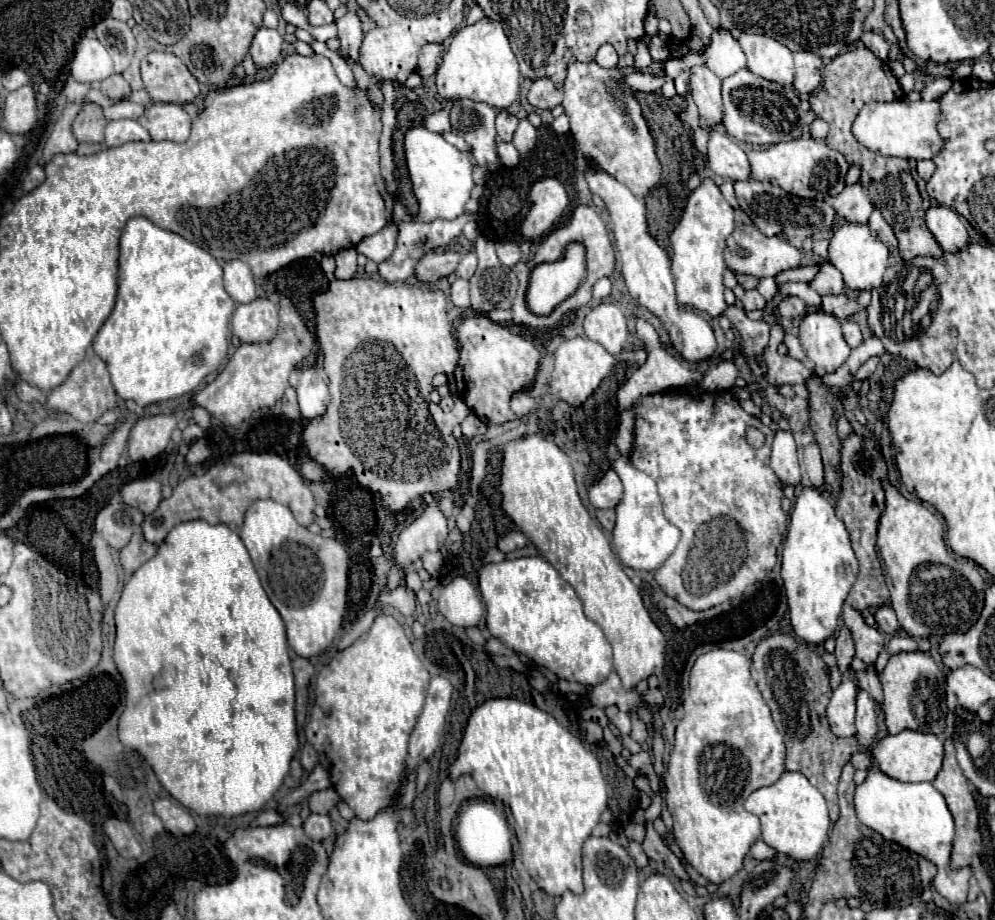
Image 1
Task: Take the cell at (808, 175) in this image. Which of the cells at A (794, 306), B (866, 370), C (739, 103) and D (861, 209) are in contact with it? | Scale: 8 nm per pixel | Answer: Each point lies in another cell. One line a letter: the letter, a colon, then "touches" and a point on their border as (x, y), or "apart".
A: apart
B: apart
C: touches (775, 143)
D: touches (838, 192)

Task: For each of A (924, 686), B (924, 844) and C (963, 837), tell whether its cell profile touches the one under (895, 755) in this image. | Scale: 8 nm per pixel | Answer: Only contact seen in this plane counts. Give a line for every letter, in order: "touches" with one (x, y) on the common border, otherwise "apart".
A: touches (917, 730)
B: touches (896, 778)
C: touches (942, 760)

